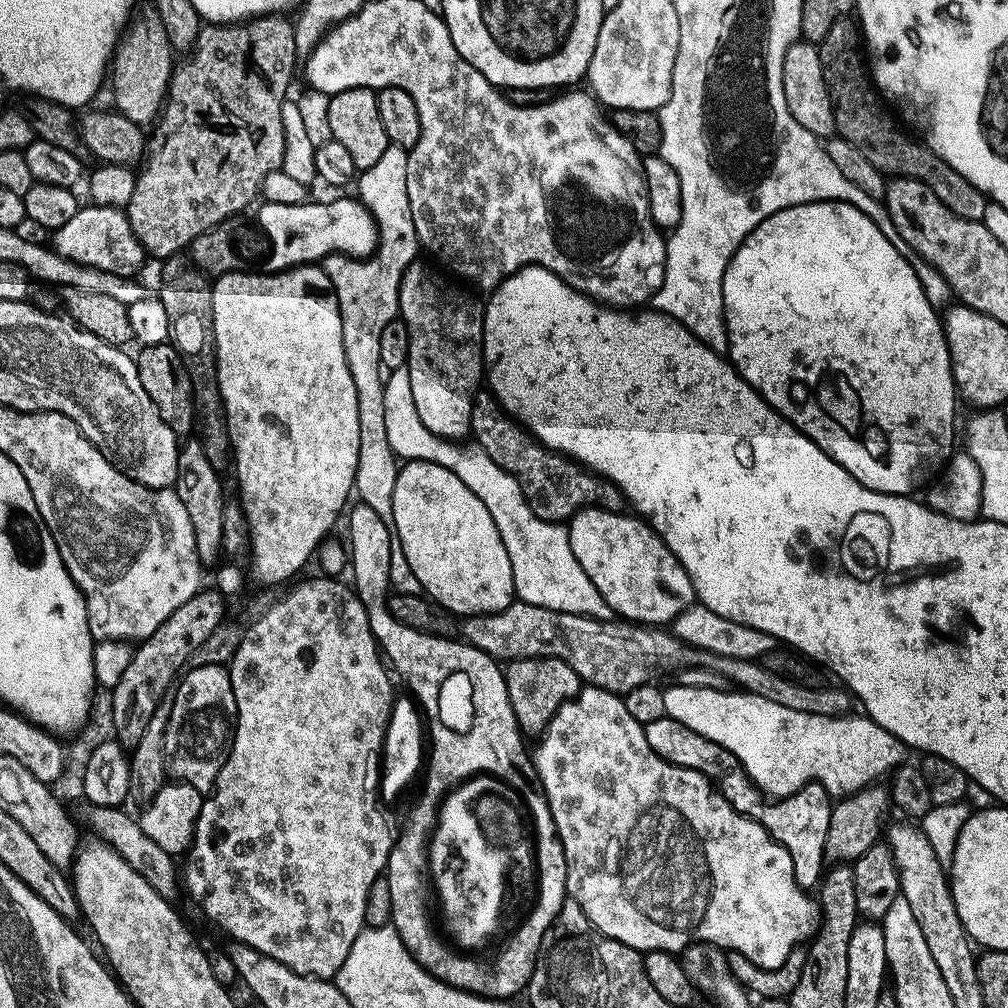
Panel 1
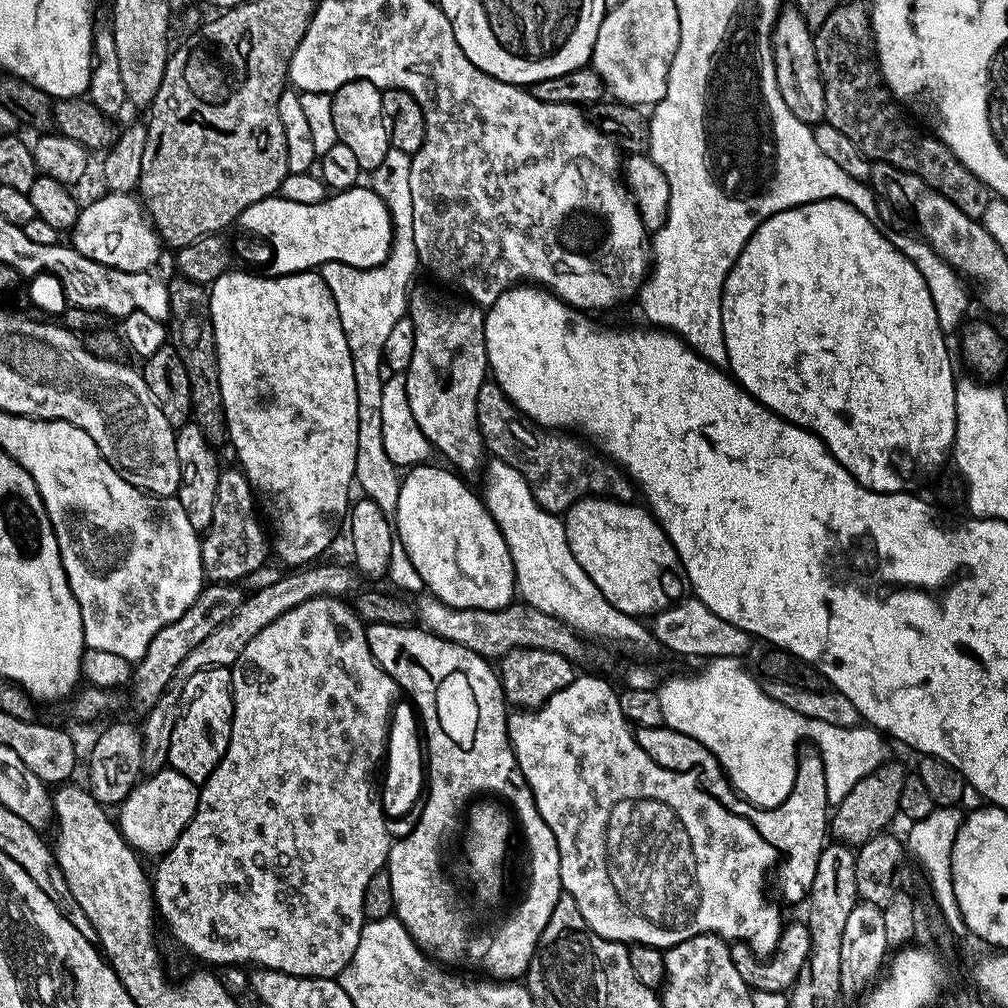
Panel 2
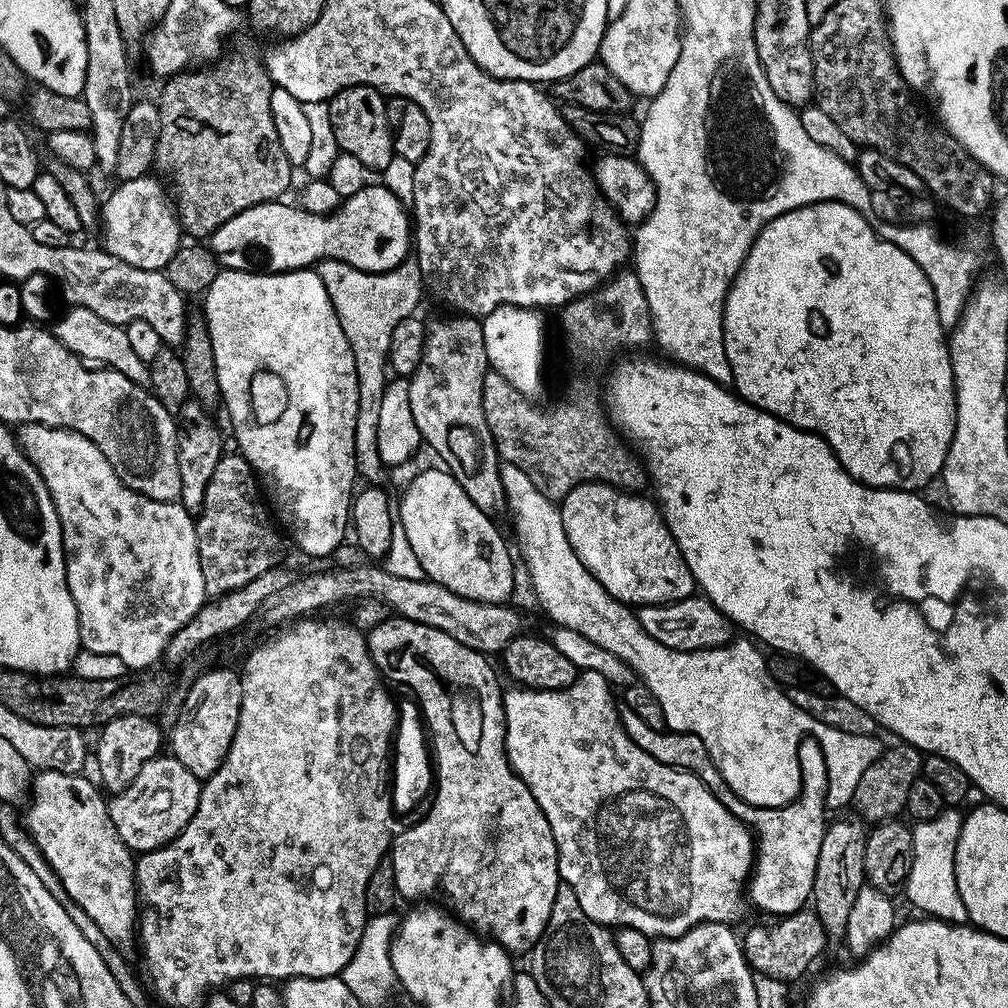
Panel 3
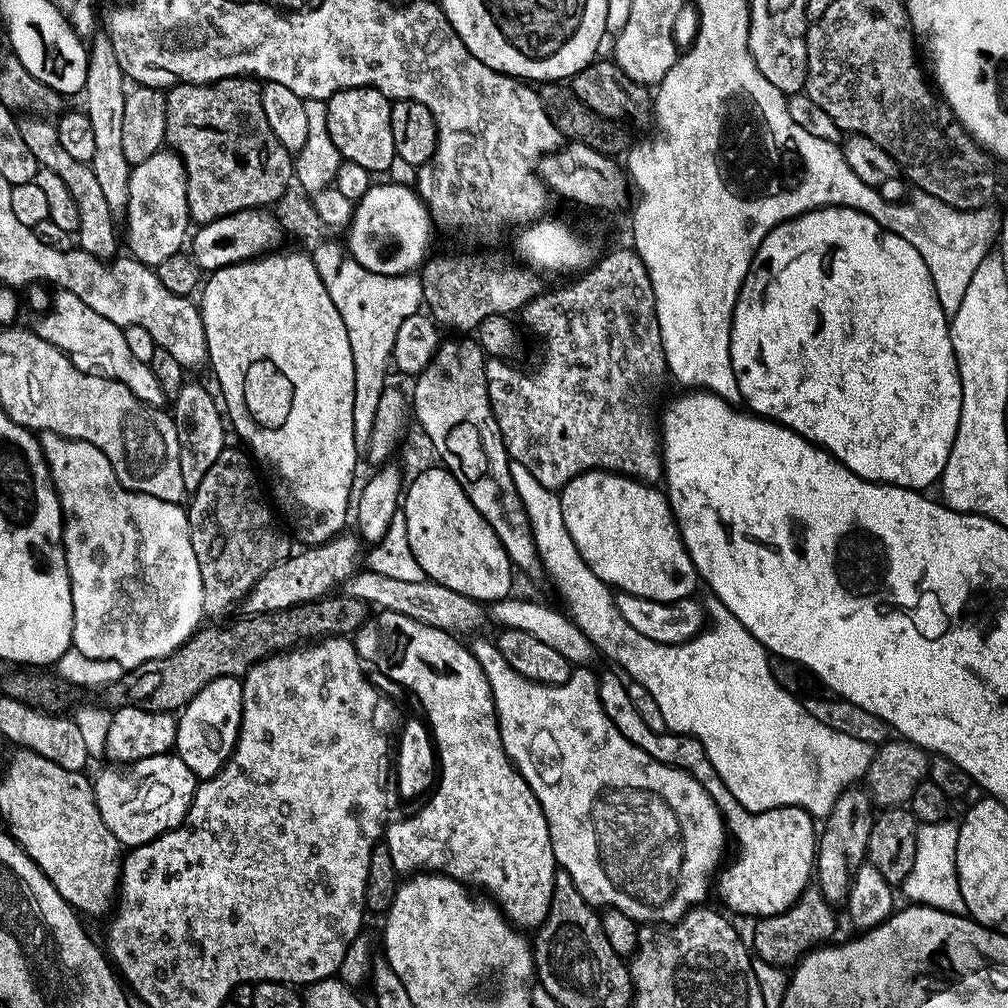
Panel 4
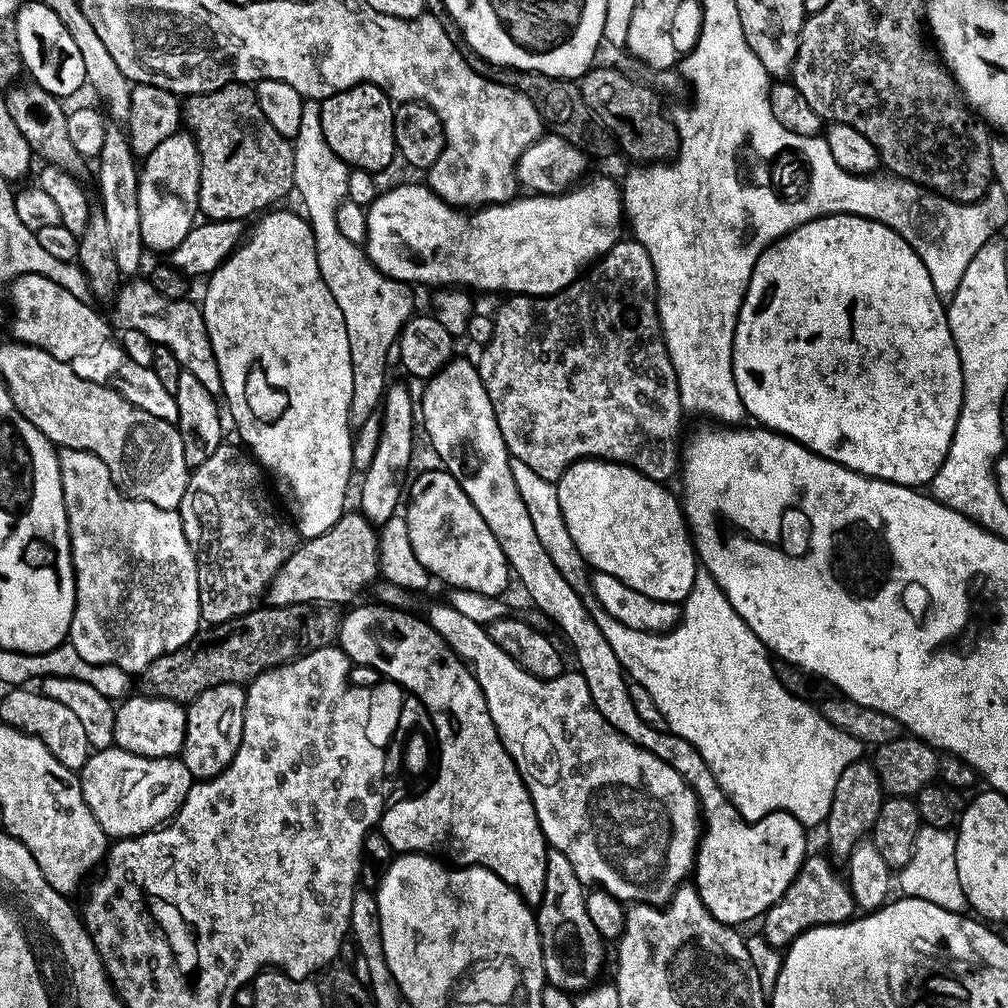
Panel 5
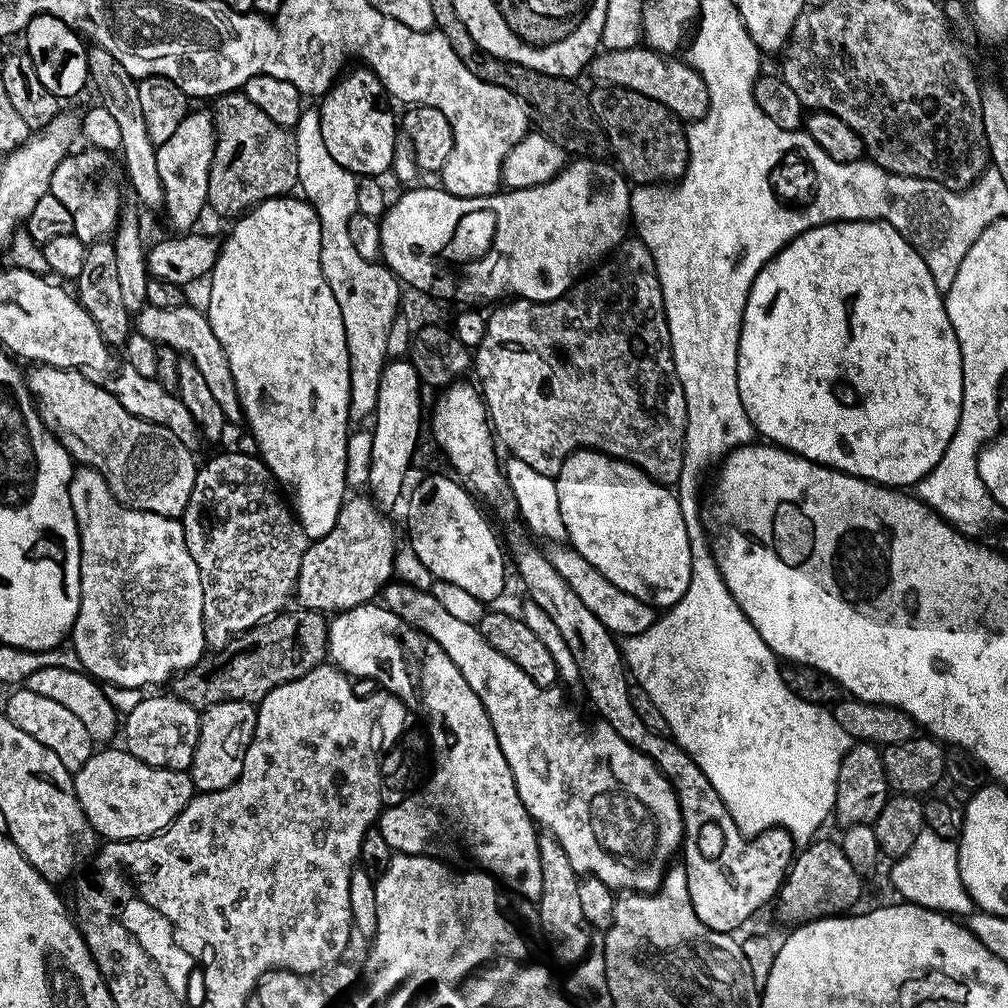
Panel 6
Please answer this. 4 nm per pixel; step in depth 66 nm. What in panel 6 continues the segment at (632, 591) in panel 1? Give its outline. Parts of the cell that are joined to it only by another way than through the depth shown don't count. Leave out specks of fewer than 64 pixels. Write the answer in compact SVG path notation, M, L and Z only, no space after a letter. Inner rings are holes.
M591 450L573 452L566 458L566 462L560 467L560 472L554 479L558 490L558 510L562 510L562 526L566 526L567 543L571 548L578 554L582 554L582 558L586 558L586 562L590 562L590 566L594 566L594 570L598 570L610 582L614 582L614 586L618 586L618 590L626 590L626 594L634 594L634 598L642 598L642 602L660 610L673 608L686 594L694 571L690 558L690 538L686 530L686 522L682 518L679 495L671 487L651 480L641 468L635 468L627 460L617 460L615 456L608 456L605 452Z

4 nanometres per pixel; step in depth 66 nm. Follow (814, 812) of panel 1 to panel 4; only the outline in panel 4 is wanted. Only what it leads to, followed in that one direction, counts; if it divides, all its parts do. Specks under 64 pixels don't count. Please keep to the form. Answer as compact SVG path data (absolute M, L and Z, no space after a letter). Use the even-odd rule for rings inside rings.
M623 687L603 689L600 692L600 700L604 703L606 714L626 739L634 742L634 746L646 750L650 758L671 768L689 772L706 790L706 794L710 794L710 798L723 814L731 839L733 836L740 847L740 856L734 857L732 861L729 859L719 873L724 884L718 885L717 888L715 885L714 888L715 895L717 892L721 902L729 908L727 911L737 912L740 916L763 918L785 912L796 903L796 899L809 887L814 876L818 824L813 816L799 806L771 808L765 812L747 812L742 802L732 797L726 782L718 778L718 770L714 770L702 742L698 742L693 736L650 730L650 726L642 722L638 710L634 710Z

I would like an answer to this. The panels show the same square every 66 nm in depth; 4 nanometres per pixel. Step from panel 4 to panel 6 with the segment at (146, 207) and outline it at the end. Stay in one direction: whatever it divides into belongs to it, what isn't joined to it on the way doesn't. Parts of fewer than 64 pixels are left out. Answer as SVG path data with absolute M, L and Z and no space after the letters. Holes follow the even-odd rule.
M189 111L186 118L174 130L174 135L166 138L166 142L158 145L158 178L162 178L164 187L164 202L162 212L168 215L168 220L184 234L197 227L200 215L206 212L208 202L208 175L216 149L216 121L213 113Z

